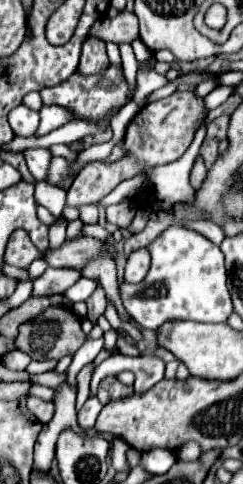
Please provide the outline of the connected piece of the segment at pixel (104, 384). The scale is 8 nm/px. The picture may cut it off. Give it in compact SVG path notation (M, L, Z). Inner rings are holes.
M108 376L100 382L98 386L98 400L106 406L114 400L122 400L128 398L132 394L132 386L124 386L116 376Z

